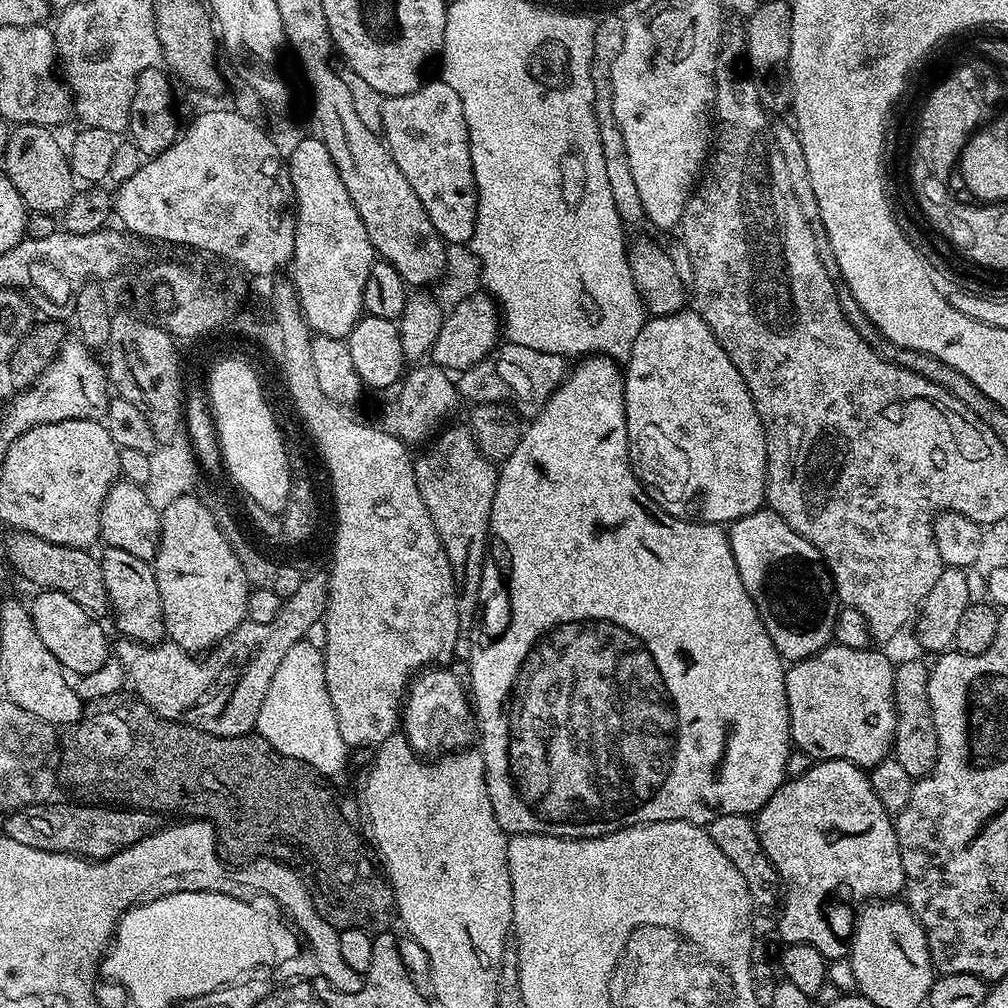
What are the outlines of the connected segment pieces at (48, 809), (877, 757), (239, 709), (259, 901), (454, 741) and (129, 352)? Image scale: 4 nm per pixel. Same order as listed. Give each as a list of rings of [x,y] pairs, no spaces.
[[[49,802],[46,804],[31,804],[25,808],[17,808],[9,811],[8,816],[4,820],[4,832],[3,835],[9,840],[14,842],[22,842],[22,846],[30,846],[34,850],[42,850],[43,852],[65,852],[71,856],[82,856],[86,860],[105,860],[110,858],[114,854],[118,854],[124,848],[134,846],[134,842],[142,842],[142,838],[146,838],[150,834],[159,832],[161,828],[165,827],[166,820],[159,812],[147,812],[144,808],[125,808],[123,806],[101,806],[96,802],[88,802],[92,804],[56,804],[57,802]]]
[[[835,642],[805,660],[797,660],[787,665],[784,673],[786,682],[786,702],[790,710],[790,730],[793,745],[799,751],[811,756],[813,761],[849,760],[851,764],[870,770],[878,762],[889,759],[896,725],[894,706],[893,661],[888,661],[884,652],[875,652],[869,646],[862,650],[850,650]]]
[[[321,570],[303,577],[296,592],[281,603],[278,615],[273,621],[260,623],[245,619],[226,639],[209,649],[203,658],[195,658],[193,653],[182,650],[168,640],[157,645],[146,645],[124,637],[117,639],[117,644],[115,641],[114,656],[122,664],[131,686],[133,684],[137,699],[150,706],[160,717],[194,725],[208,733],[218,734],[219,737],[244,736],[255,729],[272,676],[286,652],[294,644],[303,641],[309,635],[307,633],[323,621],[328,596],[329,576],[327,571]]]
[[[209,890],[207,892],[175,892],[169,896],[158,896],[147,902],[141,902],[131,908],[128,913],[121,918],[116,926],[116,935],[110,941],[110,947],[102,961],[102,972],[109,976],[112,980],[117,980],[117,985],[124,989],[128,984],[136,984],[136,988],[142,990],[142,986],[154,986],[154,978],[168,978],[168,996],[172,994],[176,1001],[183,1005],[187,1001],[195,1001],[200,996],[204,996],[210,992],[216,992],[219,989],[216,984],[223,983],[225,986],[233,985],[241,978],[247,977],[249,973],[255,973],[257,969],[264,970],[268,963],[276,956],[276,942],[274,936],[280,938],[284,934],[285,919],[283,918],[281,909],[270,899],[269,896],[263,894],[255,897],[256,904],[246,900],[239,900],[236,896],[230,896],[221,890]]]
[[[427,669],[411,681],[402,708],[402,734],[420,756],[459,749],[474,736],[474,716],[465,687],[454,673],[438,669]]]
[[[117,311],[110,322],[110,338],[106,349],[106,371],[111,387],[115,389],[119,396],[126,402],[134,402],[142,414],[150,422],[150,430],[154,430],[154,438],[157,445],[166,444],[178,434],[181,424],[177,417],[180,416],[180,384],[176,370],[176,357],[172,352],[172,345],[168,342],[168,337],[164,333],[157,332],[148,318],[139,320],[136,316],[131,316],[128,312]]]

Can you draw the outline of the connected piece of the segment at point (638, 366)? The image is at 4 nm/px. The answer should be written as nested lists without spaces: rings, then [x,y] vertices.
[[[685,310],[669,316],[653,316],[645,319],[638,338],[634,338],[634,350],[627,358],[623,374],[628,459],[632,461],[636,475],[655,493],[658,497],[658,503],[669,514],[680,520],[691,520],[698,524],[728,526],[733,520],[746,518],[746,514],[754,514],[759,508],[765,507],[766,493],[764,487],[768,477],[768,459],[766,458],[766,438],[762,430],[762,422],[758,418],[758,410],[754,406],[752,395],[738,370],[738,366],[734,366],[734,362],[730,362],[730,354],[726,354],[726,350],[722,350],[722,346],[714,338],[710,326],[706,326],[706,322],[700,317],[699,312]]]

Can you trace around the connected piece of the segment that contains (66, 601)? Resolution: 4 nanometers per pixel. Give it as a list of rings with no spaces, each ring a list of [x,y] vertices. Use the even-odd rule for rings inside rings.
[[[40,590],[30,601],[33,626],[45,643],[46,649],[58,660],[64,670],[76,672],[77,677],[93,674],[110,659],[110,640],[97,617],[91,616],[74,598],[66,598],[66,594]]]

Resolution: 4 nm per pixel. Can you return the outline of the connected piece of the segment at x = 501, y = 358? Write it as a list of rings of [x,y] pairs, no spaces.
[[[501,343],[491,354],[482,358],[474,366],[459,373],[459,395],[469,400],[469,405],[509,403],[521,417],[531,418],[540,413],[542,406],[558,390],[558,386],[568,375],[570,364],[558,354],[542,354],[542,350],[530,350],[530,346]]]

